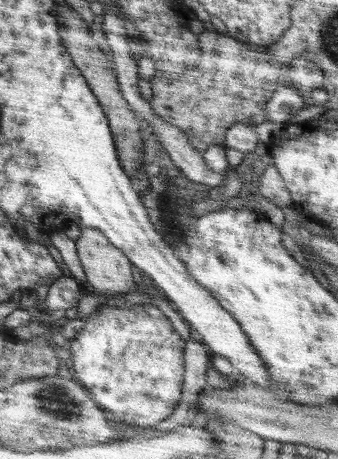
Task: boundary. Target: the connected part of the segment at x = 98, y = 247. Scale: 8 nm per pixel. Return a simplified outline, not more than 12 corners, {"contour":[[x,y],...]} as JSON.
{"contour":[[81,227],[75,246],[87,282],[132,292],[133,264],[103,232]]}

